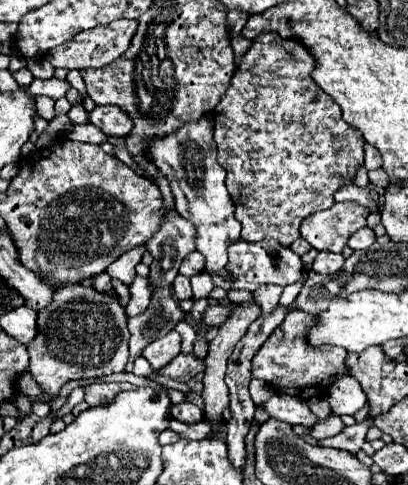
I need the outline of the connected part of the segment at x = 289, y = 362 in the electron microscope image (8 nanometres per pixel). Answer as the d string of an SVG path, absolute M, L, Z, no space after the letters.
M290 311L282 325L268 337L268 341L260 347L260 351L252 359L252 375L256 379L266 381L270 387L274 387L278 393L300 397L300 399L310 399L310 397L320 397L322 391L332 385L336 379L348 375L348 369L344 365L346 351L340 347L330 347L324 345L320 349L314 349L306 343L304 333L308 325L312 325L316 319L314 315L300 313L300 311Z

